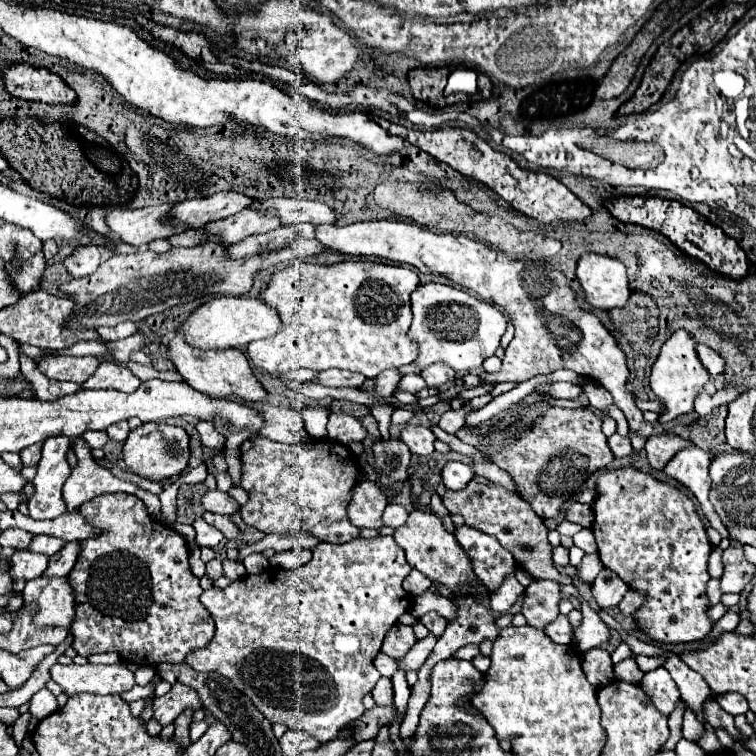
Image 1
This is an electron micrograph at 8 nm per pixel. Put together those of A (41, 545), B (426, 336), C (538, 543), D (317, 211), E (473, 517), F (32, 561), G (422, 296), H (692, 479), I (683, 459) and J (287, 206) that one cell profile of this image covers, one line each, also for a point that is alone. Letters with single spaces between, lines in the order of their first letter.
A
B G
C E
D J
F
H I

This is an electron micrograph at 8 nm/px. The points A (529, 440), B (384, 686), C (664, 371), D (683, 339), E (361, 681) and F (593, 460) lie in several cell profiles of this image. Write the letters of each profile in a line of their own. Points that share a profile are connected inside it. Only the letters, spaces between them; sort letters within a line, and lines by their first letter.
A F
B
C D
E

